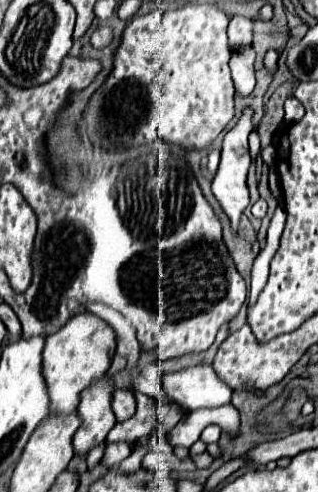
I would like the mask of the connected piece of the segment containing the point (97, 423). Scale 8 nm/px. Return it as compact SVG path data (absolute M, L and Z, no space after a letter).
M107 375L81 393L81 401L75 409L77 417L81 419L81 425L73 435L75 453L89 453L93 447L103 443L107 433L113 429L117 419L111 411L111 393L113 385L109 383Z

